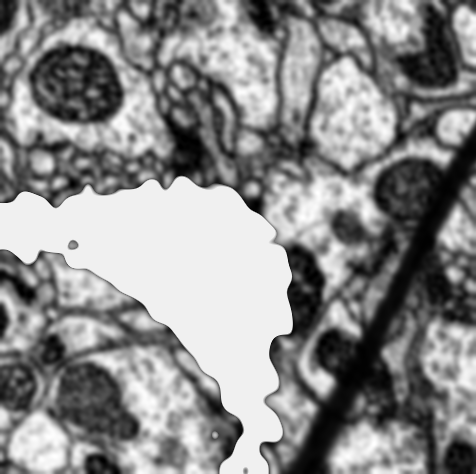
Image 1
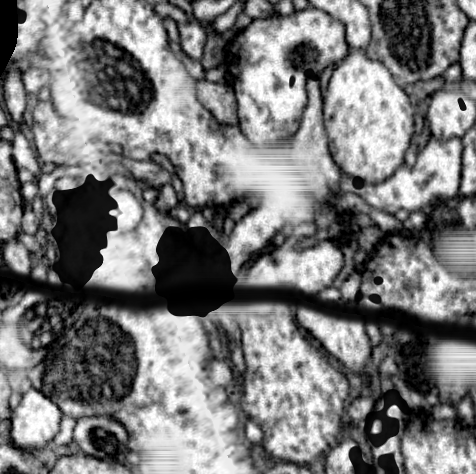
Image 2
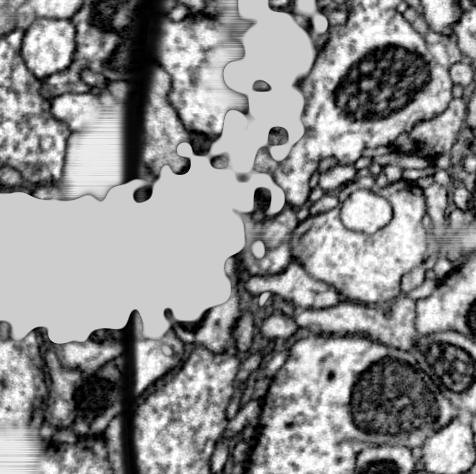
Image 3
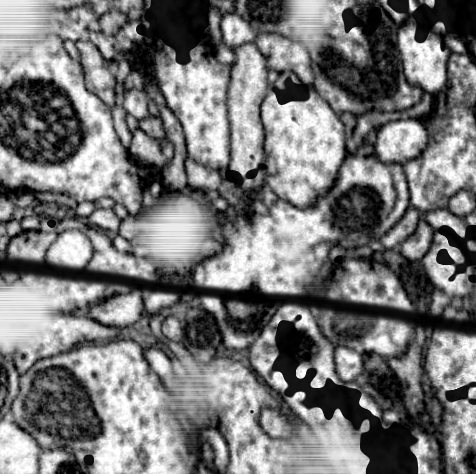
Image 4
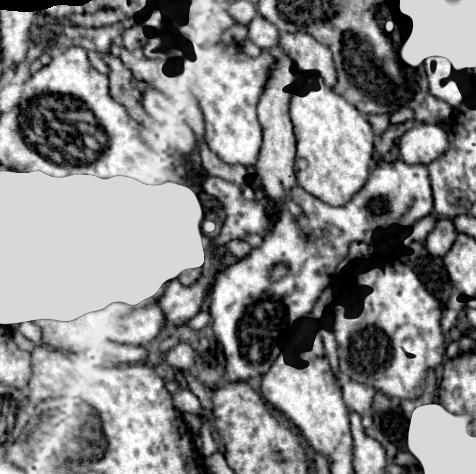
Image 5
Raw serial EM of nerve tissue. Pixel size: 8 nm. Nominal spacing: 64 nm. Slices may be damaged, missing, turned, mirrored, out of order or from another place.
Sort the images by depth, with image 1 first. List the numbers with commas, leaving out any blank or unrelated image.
1, 4, 5, 3, 2

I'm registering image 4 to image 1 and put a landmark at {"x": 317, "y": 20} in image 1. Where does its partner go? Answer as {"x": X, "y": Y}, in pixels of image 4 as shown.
{"x": 260, "y": 41}

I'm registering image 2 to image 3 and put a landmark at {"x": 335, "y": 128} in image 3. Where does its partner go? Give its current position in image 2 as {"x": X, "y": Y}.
{"x": 154, "y": 121}

